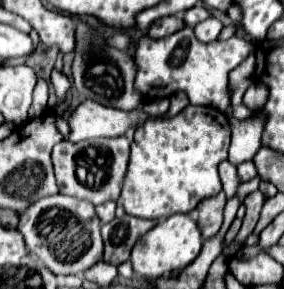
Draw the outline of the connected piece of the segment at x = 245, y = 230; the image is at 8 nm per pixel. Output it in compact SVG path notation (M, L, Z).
M260 190L252 192L246 196L244 200L244 206L246 206L246 216L244 216L244 222L242 222L242 228L240 228L240 234L236 236L236 242L244 244L246 236L254 230L256 222L258 222L258 216L260 216L260 210L262 210L262 204L264 204L264 196Z

